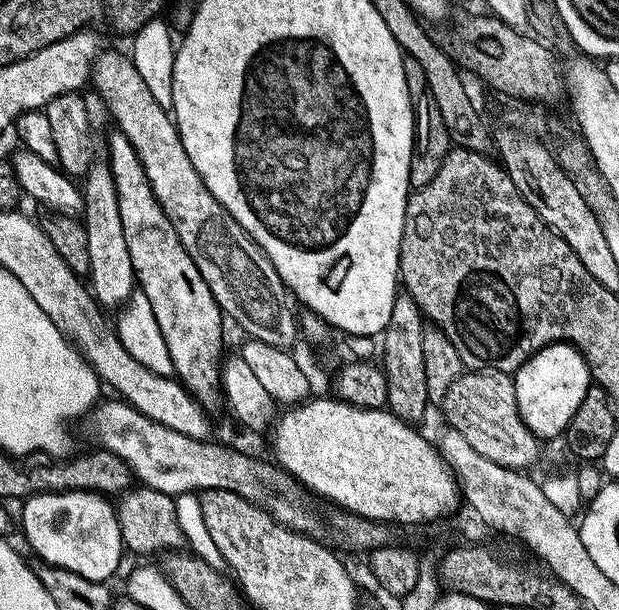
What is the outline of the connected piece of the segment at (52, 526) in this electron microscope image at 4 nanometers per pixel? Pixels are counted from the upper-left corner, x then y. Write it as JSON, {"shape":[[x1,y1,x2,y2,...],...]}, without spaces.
{"shape":[[66,491,63,494,43,493,31,496,23,504,24,507,24,535,32,546,37,560,49,563,50,566,61,567,84,577,87,581,105,583,112,581,120,562,126,556,124,538,120,528,118,507,111,498,92,491]]}

